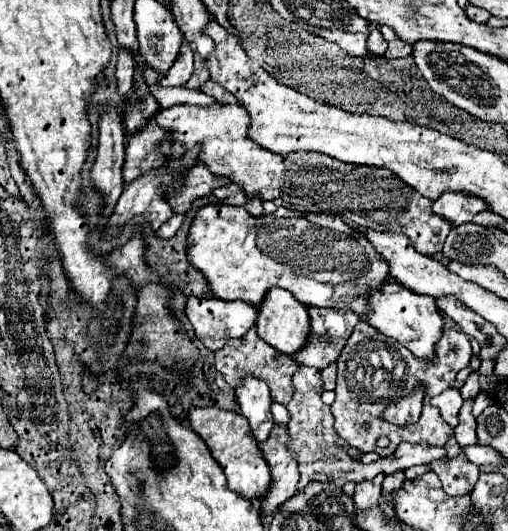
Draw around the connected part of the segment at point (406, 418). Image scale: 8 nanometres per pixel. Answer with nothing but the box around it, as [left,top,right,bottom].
[385,388,423,424]

